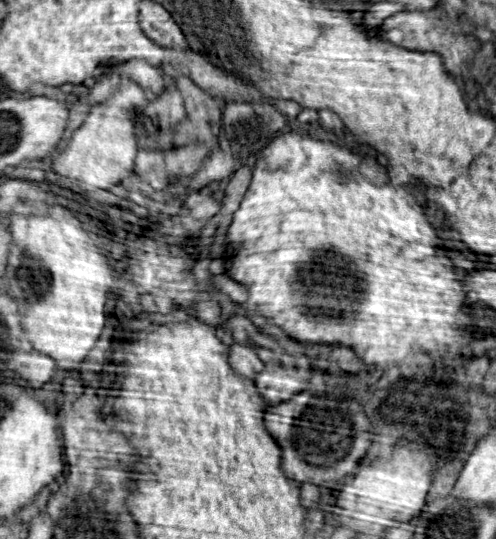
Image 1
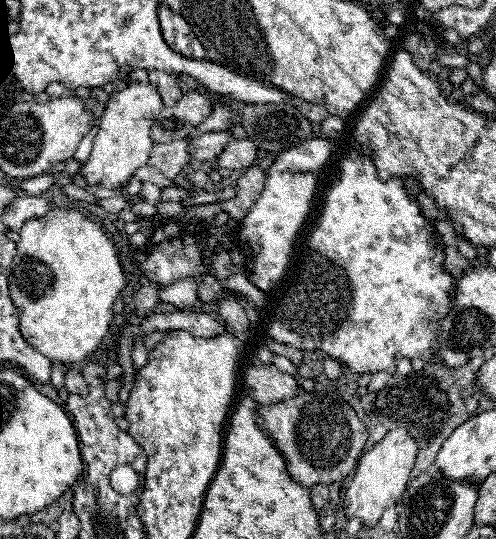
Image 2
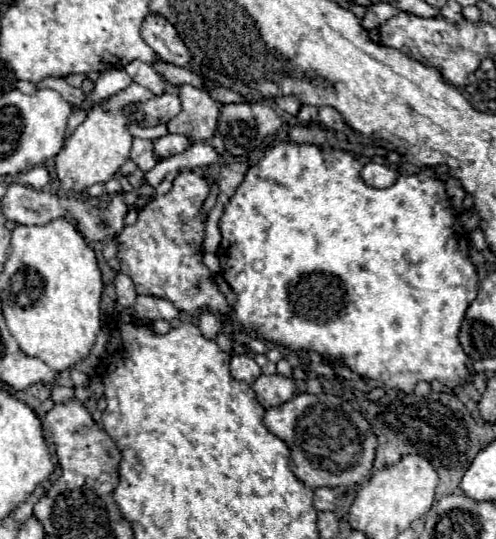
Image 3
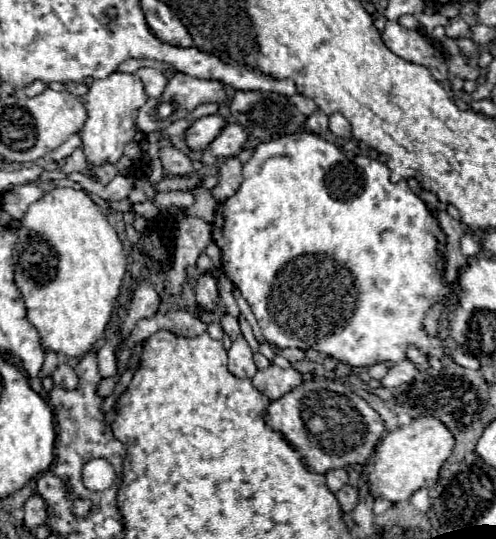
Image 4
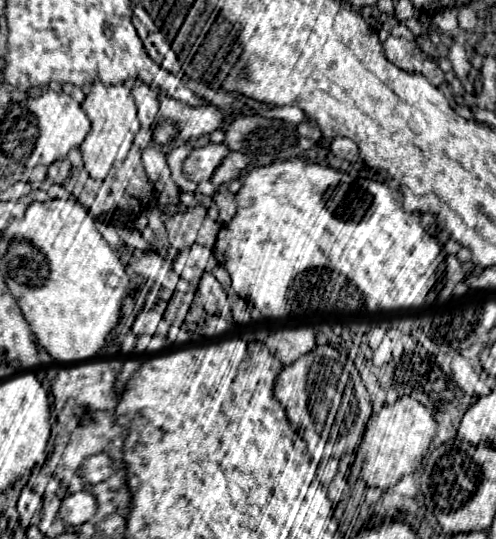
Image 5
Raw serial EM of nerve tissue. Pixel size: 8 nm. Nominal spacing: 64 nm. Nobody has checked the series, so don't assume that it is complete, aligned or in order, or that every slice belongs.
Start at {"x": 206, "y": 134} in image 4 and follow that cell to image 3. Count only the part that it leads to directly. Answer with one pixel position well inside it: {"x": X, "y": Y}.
{"x": 172, "y": 144}

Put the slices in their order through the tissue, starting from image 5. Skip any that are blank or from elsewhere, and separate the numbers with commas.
5, 4, 2, 1, 3

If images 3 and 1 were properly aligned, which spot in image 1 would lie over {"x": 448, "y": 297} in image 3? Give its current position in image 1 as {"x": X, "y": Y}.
{"x": 445, "y": 289}

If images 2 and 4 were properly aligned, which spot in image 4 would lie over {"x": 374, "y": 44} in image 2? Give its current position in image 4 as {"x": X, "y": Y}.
{"x": 363, "y": 38}

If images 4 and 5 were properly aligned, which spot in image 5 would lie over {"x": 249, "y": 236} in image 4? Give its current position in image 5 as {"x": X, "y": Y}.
{"x": 254, "y": 254}

